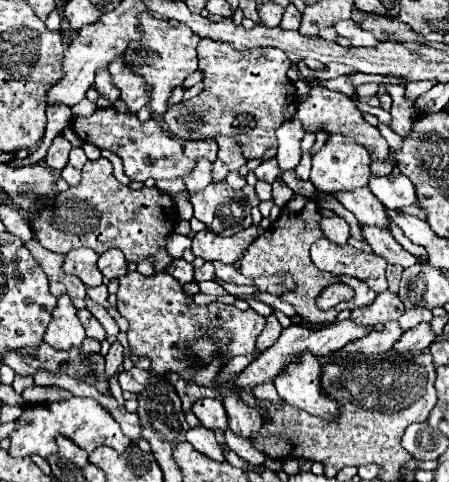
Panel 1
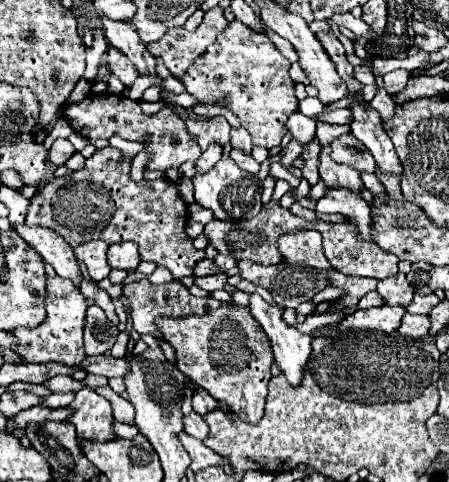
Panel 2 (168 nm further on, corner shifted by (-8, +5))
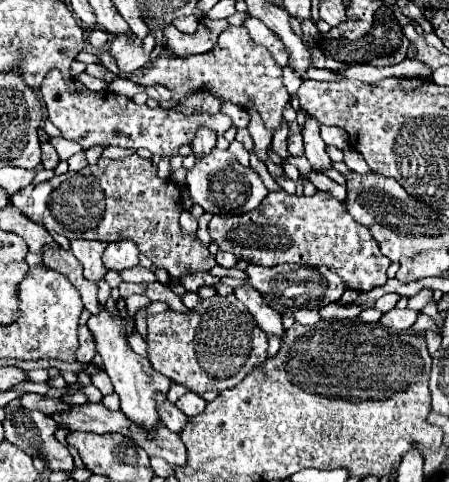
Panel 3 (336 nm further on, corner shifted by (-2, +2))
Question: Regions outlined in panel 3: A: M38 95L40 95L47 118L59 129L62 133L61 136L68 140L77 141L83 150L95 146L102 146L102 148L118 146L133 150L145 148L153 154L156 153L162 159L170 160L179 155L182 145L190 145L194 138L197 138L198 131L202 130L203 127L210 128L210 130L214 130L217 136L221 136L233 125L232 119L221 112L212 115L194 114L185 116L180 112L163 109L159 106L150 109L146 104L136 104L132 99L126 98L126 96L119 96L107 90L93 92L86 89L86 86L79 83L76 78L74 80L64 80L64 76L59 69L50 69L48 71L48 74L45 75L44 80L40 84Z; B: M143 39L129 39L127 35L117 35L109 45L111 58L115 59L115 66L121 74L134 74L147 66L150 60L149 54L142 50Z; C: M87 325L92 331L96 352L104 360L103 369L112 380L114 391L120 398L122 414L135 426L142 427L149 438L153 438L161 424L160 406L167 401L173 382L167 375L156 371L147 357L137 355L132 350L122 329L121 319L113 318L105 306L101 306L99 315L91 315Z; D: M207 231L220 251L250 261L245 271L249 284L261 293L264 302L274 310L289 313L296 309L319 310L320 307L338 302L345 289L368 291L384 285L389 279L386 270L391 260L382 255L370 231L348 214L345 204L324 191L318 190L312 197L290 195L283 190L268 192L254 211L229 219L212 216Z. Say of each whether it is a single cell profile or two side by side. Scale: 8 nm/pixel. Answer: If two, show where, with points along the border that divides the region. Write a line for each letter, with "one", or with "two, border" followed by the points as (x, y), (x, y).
A: one
B: one
C: one
D: two, border (250, 263), (264, 266), (281, 263), (325, 265), (341, 279), (345, 288)

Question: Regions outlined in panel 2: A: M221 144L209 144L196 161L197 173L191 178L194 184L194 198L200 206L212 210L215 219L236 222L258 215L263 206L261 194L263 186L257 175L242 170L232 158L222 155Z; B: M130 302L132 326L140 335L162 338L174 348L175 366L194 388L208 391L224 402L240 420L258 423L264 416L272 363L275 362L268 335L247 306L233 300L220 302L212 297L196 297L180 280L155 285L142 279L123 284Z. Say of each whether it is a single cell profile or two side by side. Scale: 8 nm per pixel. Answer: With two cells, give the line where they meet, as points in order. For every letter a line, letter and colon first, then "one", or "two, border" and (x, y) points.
A: two, border (222, 155), (207, 171), (197, 173)
B: two, border (221, 303), (203, 314), (158, 316), (154, 324), (161, 337)

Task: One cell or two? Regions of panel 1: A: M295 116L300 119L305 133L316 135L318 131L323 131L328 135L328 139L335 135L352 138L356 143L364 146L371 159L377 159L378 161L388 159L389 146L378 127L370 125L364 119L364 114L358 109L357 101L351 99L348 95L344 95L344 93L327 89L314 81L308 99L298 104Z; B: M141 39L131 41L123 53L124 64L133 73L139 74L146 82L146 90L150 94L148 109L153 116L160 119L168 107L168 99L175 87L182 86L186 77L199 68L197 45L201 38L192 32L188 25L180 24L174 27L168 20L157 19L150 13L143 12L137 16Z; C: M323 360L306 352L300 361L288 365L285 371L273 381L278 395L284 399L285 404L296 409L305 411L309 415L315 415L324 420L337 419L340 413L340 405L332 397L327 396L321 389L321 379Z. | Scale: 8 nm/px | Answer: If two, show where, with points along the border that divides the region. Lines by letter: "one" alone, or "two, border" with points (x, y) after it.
A: one
B: one
C: one

